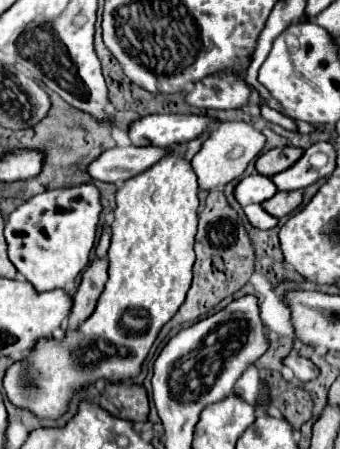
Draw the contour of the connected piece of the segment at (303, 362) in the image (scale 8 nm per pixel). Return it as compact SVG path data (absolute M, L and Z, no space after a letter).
M290 353L286 359L284 359L284 365L292 369L294 377L300 381L300 383L308 383L312 379L316 379L320 375L320 369L306 357L300 357L296 353Z

